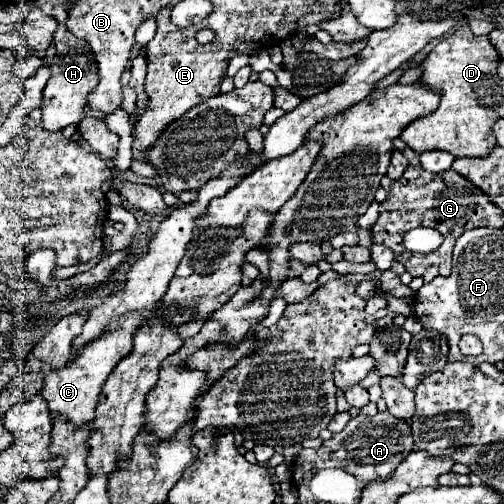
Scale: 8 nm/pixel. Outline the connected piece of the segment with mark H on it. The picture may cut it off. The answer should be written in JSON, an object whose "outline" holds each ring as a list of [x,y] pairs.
{"outline":[[[56,32],[54,36],[56,44],[56,56],[52,60],[52,76],[44,88],[44,98],[42,98],[42,126],[46,130],[62,130],[68,124],[78,124],[86,114],[84,106],[88,102],[88,96],[92,88],[96,88],[98,78],[96,78],[96,60],[90,50],[90,46],[76,38],[74,34],[66,32]]]}

